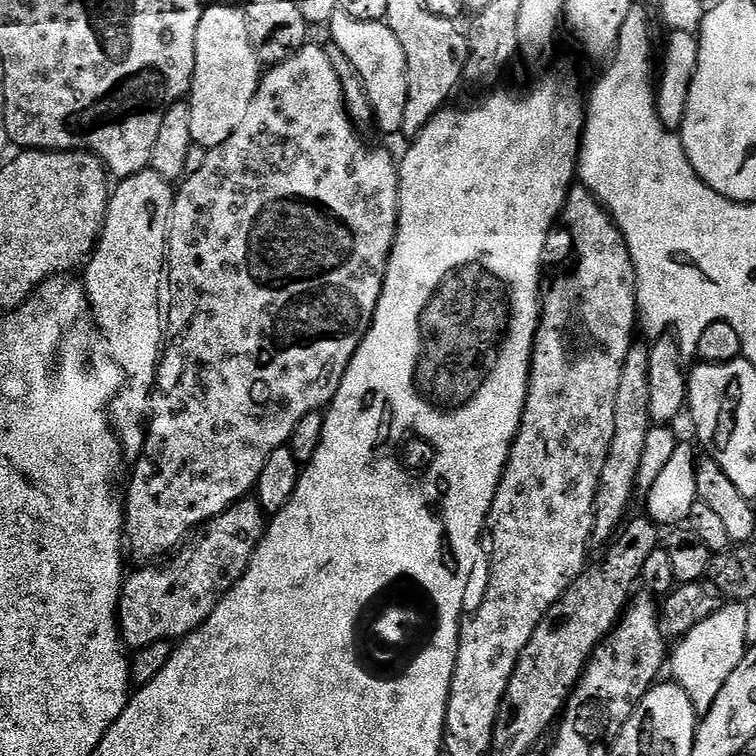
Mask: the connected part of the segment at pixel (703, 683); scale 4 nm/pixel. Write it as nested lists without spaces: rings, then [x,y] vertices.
[[[741,601],[726,602],[716,613],[692,627],[685,636],[677,641],[671,651],[668,662],[668,668],[669,670],[671,668],[673,674],[671,677],[675,683],[686,690],[688,700],[695,706],[697,713],[708,712],[720,689],[725,685],[726,678],[734,672],[735,667],[747,652],[750,642],[748,641],[750,614],[747,608],[748,606]]]

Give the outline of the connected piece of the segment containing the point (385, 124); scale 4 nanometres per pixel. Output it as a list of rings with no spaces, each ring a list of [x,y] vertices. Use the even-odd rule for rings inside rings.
[[[343,10],[334,14],[330,25],[331,43],[336,44],[350,58],[360,80],[366,86],[368,101],[372,106],[375,127],[380,127],[384,132],[400,132],[402,118],[406,114],[406,98],[408,97],[408,67],[406,54],[388,29],[387,24],[375,20],[362,22],[358,18],[350,18]]]

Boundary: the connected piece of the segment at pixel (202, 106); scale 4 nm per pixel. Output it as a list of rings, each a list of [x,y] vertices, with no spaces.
[[[209,3],[202,14],[202,22],[198,22],[198,34],[194,38],[196,65],[192,75],[192,91],[187,97],[190,106],[190,134],[192,143],[197,149],[217,148],[226,138],[242,126],[242,118],[246,118],[246,110],[250,110],[250,102],[254,102],[254,94],[260,85],[262,65],[254,46],[250,42],[250,26],[248,13],[243,7],[235,8],[232,4]]]

